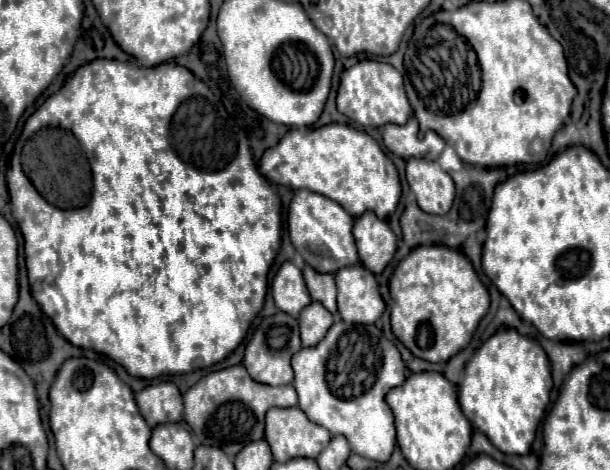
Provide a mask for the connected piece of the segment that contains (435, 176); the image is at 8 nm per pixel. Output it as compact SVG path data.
M408 159L406 161L406 181L410 191L416 195L418 207L424 213L444 215L454 201L454 181L438 167L434 161Z

